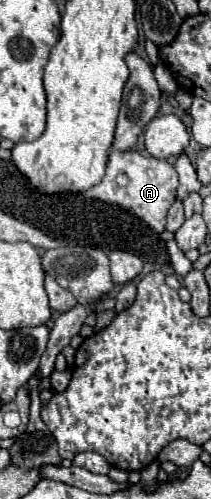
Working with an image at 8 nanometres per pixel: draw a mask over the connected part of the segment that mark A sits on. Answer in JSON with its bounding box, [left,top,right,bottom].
[85,151,179,233]

